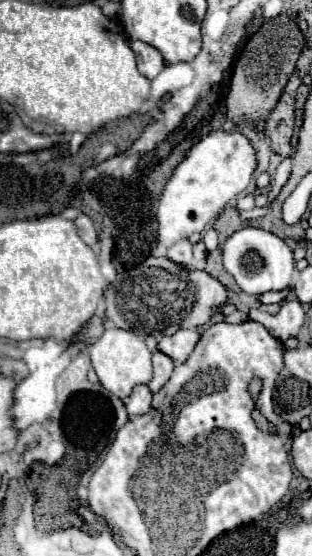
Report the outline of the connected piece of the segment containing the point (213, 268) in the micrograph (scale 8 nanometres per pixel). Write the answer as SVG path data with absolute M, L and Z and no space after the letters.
M218 247L216 251L208 253L208 263L206 263L206 271L212 275L212 277L230 277L230 273L224 269L222 265L222 249Z

